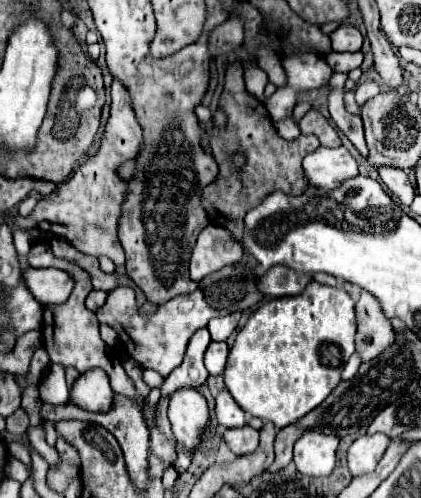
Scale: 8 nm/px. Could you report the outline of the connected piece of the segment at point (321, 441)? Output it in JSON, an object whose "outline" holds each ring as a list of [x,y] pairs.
{"outline":[[[306,432],[294,444],[294,464],[300,474],[320,478],[328,476],[336,464],[338,438],[322,432]]]}

